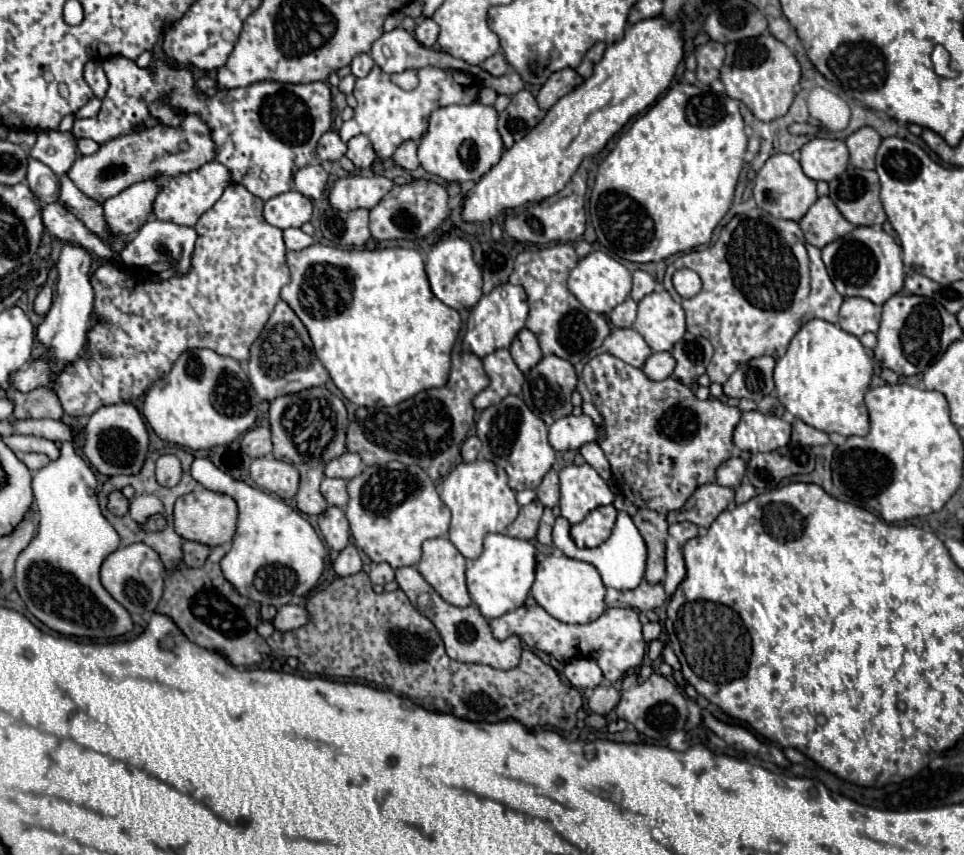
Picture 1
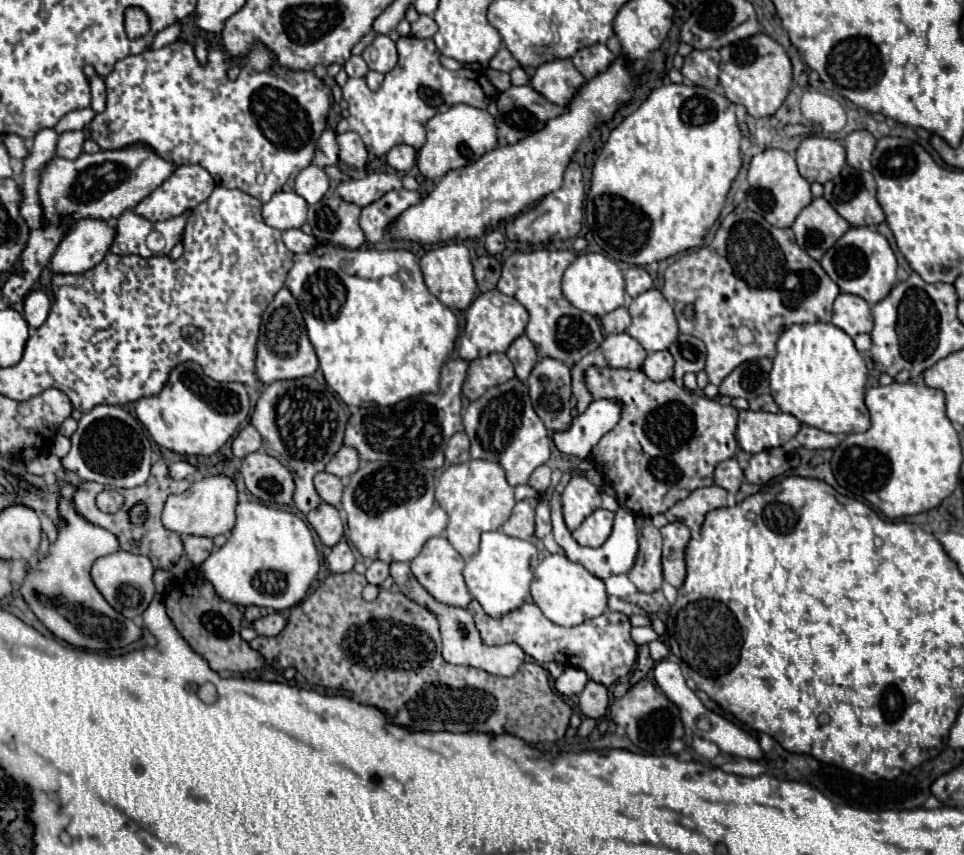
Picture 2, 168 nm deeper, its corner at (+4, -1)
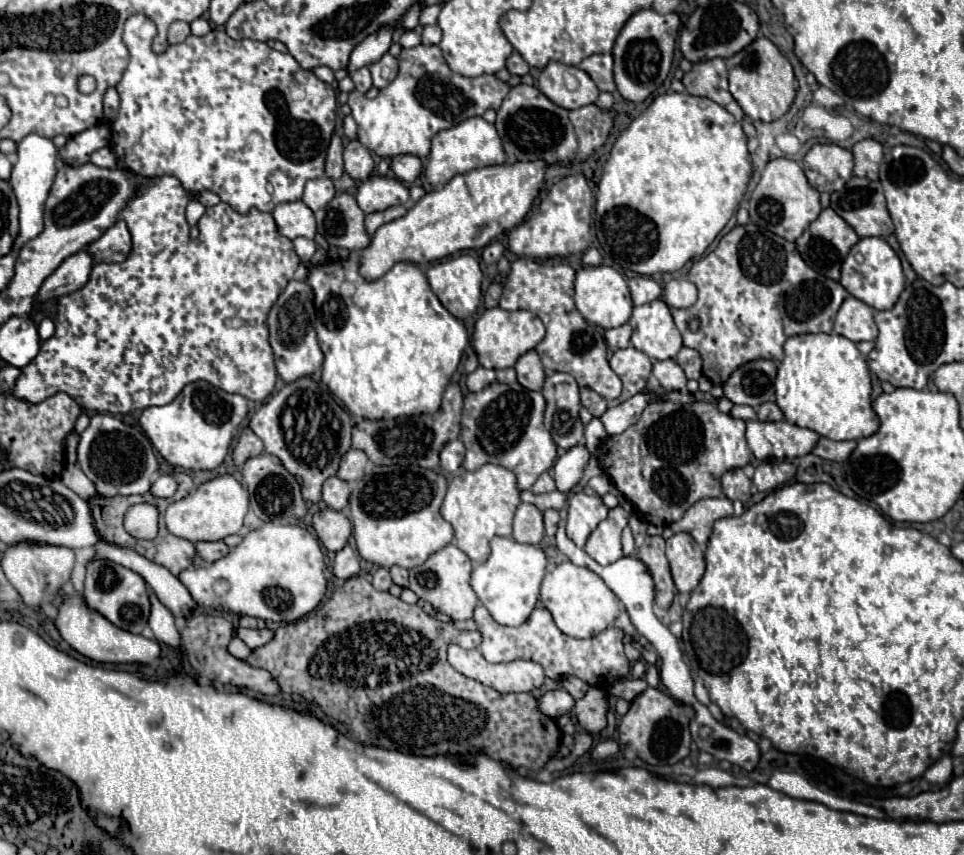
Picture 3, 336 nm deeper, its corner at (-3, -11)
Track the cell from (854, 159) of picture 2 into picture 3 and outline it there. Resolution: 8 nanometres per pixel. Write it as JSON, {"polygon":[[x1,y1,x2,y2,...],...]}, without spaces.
{"polygon":[[861,140,853,146,855,158,855,176,863,176,869,180,877,180,879,164,883,160,883,146,877,140]]}

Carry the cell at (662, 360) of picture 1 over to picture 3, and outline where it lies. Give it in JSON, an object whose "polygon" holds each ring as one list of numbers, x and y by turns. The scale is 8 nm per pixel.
{"polygon":[[675,360,655,362,653,364,653,376,667,392,671,392,671,390,683,392,687,386,687,376,683,374,683,368]]}

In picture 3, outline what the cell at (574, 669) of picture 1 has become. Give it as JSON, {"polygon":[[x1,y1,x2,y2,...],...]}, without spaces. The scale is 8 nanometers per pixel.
{"polygon":[[561,688,547,692,545,696,539,698,539,708,543,710,543,714,551,718,559,718,567,714,573,706,575,706,575,698,567,690,561,690]]}

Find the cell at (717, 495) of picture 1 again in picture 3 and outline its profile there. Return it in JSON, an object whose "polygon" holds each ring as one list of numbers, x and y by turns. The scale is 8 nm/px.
{"polygon":[[705,498,695,502,685,516,679,522,673,522,669,528,673,532,687,532,695,538,695,542,699,542,699,546,705,546,709,536,711,536,711,528,713,522,725,516,733,516,733,504,729,498]]}

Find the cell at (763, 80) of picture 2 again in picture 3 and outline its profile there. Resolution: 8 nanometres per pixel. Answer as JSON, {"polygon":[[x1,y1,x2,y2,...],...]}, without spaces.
{"polygon":[[759,36,755,42,751,42,751,46,743,48,739,54,727,58,725,62,729,70,729,92,749,118,761,122,773,122,789,112,795,100,797,80,793,74,793,66,771,40]]}

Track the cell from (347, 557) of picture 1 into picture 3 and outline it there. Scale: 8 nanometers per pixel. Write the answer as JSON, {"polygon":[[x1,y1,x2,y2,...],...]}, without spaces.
{"polygon":[[345,546,343,550,337,552,335,556,335,562,333,562,333,574,341,580,349,580,353,576,357,576,361,570,361,564,359,564,359,556,357,552,353,552,351,546]]}

